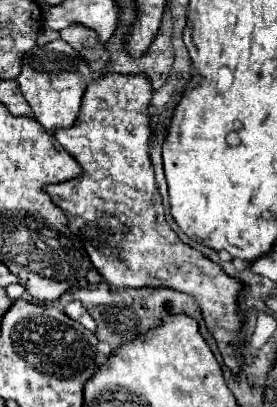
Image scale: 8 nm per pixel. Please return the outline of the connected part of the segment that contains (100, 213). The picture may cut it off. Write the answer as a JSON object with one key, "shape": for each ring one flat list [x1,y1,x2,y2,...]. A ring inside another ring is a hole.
{"shape":[[108,72,100,80,92,82,84,92,76,124,72,128,60,128,54,132,54,138,60,142,60,146,82,164,84,176,54,186,46,186,44,190,50,194,54,204,68,214,72,232,76,232,76,236,82,240,94,268,110,284,112,292,116,292,118,288,172,288,190,294,194,300,198,300,202,308,202,318,206,322,206,328,218,342,224,364,232,372,240,372,244,362,240,352,244,322,240,314,240,292,244,284,238,278,228,276,220,264,210,262,210,258,206,258,200,250,184,244,166,222,162,198,154,178,154,164,150,158,150,102,152,82,144,74,122,76]]}

